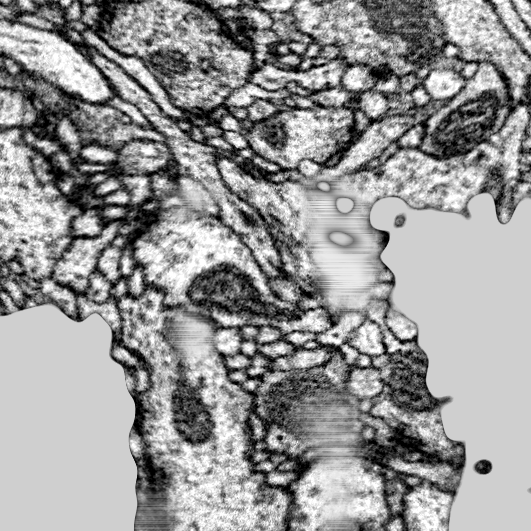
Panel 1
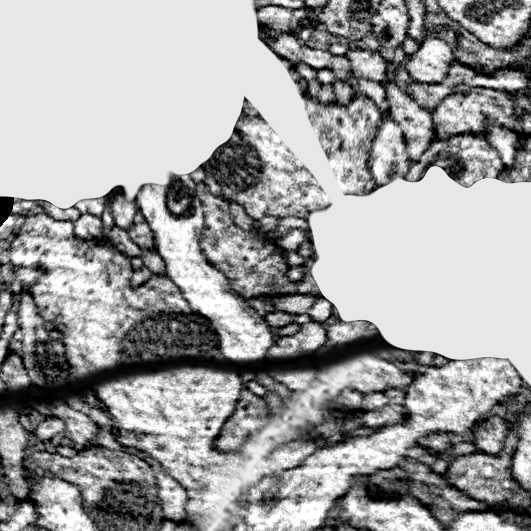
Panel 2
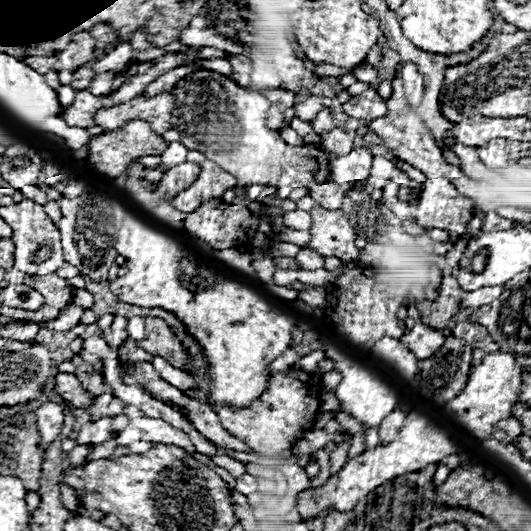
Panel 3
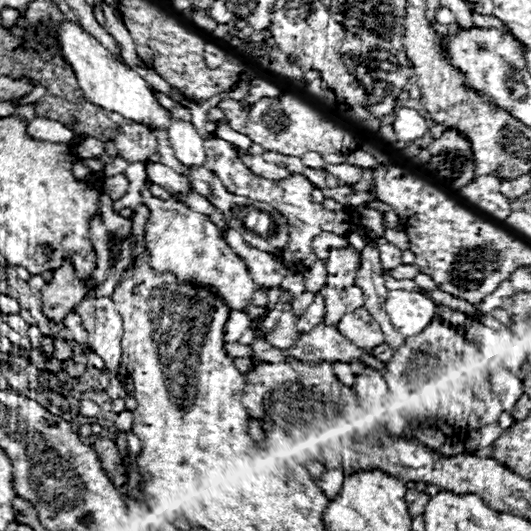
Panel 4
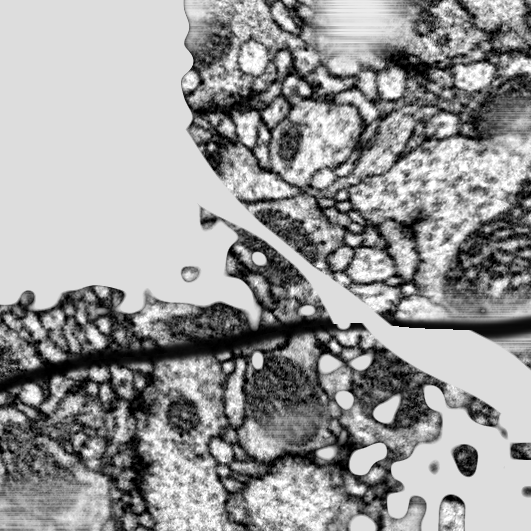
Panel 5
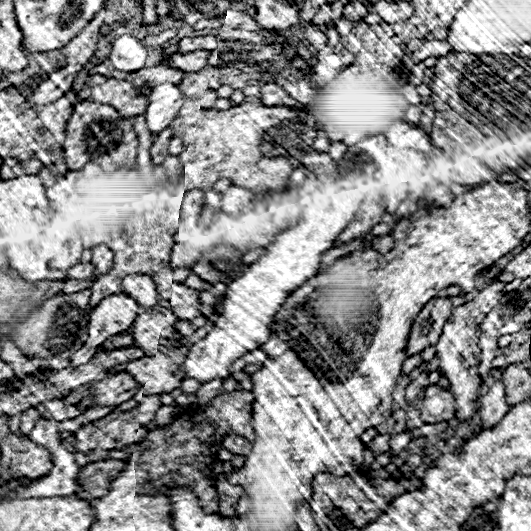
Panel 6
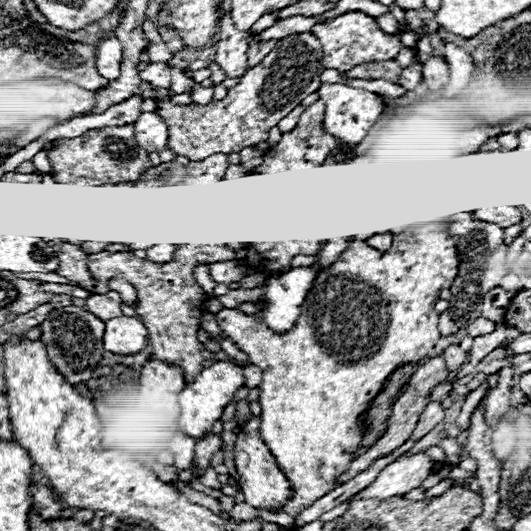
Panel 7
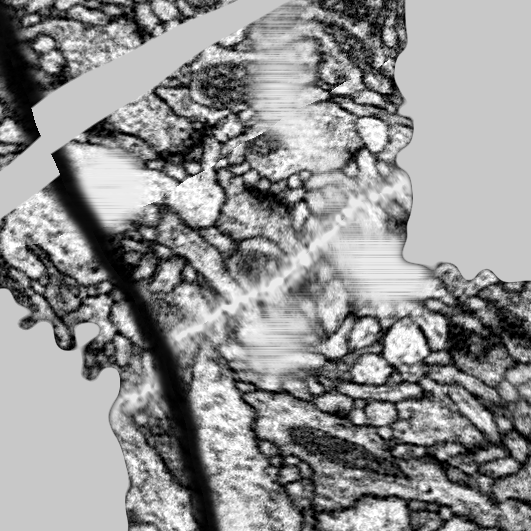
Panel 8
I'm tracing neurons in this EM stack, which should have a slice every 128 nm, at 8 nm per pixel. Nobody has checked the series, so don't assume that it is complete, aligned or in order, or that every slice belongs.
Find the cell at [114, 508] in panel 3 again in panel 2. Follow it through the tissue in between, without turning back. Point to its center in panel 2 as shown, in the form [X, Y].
[118, 484]

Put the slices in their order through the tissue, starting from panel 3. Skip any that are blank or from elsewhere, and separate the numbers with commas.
3, 7, 2, 6, 8, 4, 1, 5

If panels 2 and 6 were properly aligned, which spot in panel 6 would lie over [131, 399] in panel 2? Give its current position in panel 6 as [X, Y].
[341, 409]

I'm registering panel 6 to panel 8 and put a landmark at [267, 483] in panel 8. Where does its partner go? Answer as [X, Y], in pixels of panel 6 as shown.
[249, 480]

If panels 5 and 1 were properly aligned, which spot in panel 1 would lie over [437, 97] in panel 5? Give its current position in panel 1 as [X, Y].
[416, 105]

